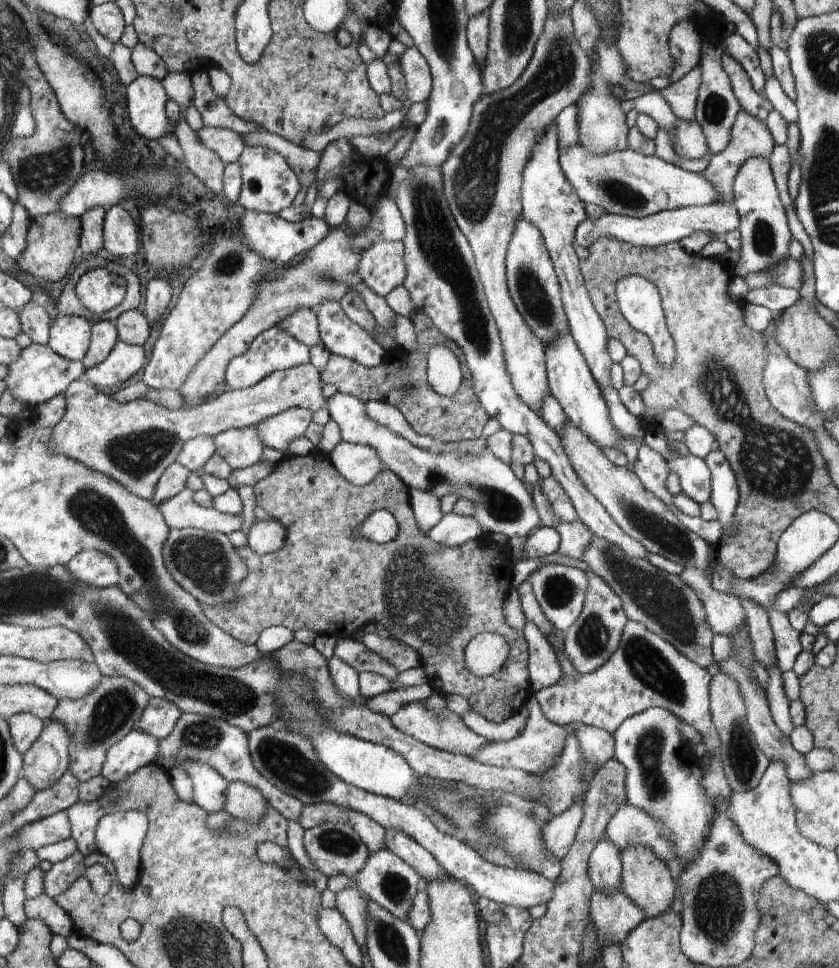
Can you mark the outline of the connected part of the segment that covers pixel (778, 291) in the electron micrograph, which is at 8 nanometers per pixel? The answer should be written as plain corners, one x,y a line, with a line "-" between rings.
761,287
750,289
746,294
745,300
754,305
761,305
772,309
773,313
790,309
794,304
801,300
799,290
789,287

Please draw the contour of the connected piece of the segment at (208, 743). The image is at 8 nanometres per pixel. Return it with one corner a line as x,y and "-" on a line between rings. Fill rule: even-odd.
183,713
182,717
178,720
173,734
170,737
160,740
158,742
160,757
156,760
156,764
169,772
172,767
181,766
181,762
189,759
190,761
201,761
206,763
207,766
214,768
228,783
231,781
239,781
247,786
253,787
258,790
262,797
268,802
287,822
293,821
299,823
300,816
303,812
303,803
295,797
285,794
280,791
273,783
270,783
265,776
257,770
253,759
249,752
248,733
243,732
240,728
231,726
223,719
216,719
215,717
198,715
193,713

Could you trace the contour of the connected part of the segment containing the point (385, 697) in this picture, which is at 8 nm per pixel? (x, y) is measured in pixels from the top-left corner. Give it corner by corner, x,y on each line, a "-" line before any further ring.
429,683
414,687
402,687
391,692
366,699
365,705
370,711
392,716
398,710
406,708
409,703
420,703
428,699
435,691

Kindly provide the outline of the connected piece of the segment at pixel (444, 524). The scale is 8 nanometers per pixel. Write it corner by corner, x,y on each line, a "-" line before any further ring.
452,510
430,530
429,540
442,547
460,547
475,540
481,532
473,516
462,517

